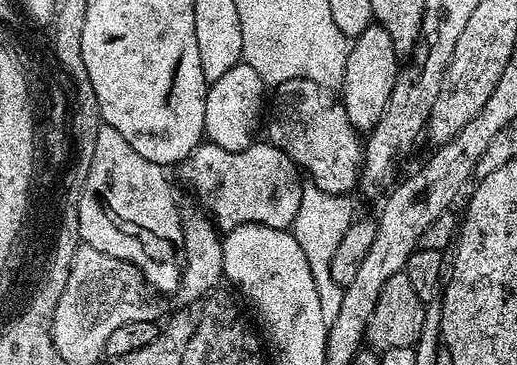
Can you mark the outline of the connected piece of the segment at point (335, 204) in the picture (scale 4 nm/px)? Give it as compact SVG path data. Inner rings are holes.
M312 183L301 190L299 211L291 226L294 239L303 247L303 255L307 255L307 263L311 263L311 275L315 279L315 291L319 293L319 311L323 311L323 319L328 323L339 315L339 303L343 303L342 286L337 285L331 275L331 259L335 256L336 247L342 242L344 232L354 223L353 205L348 196L336 197L327 191L319 191Z

